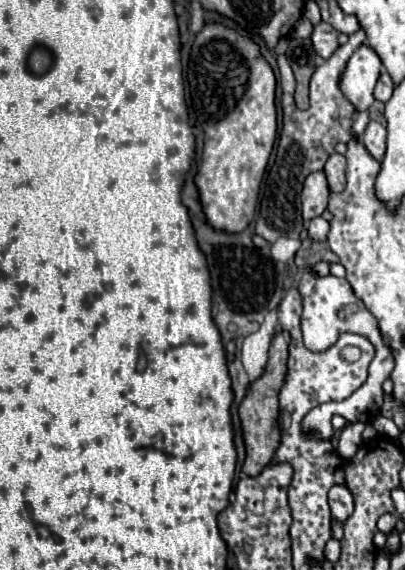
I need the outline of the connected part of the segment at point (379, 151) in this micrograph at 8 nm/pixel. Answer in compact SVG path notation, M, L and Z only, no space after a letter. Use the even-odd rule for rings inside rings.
M375 120L369 122L369 126L365 128L365 134L361 136L361 142L367 148L367 152L379 162L383 160L383 154L385 154L385 136L387 136L385 126Z

